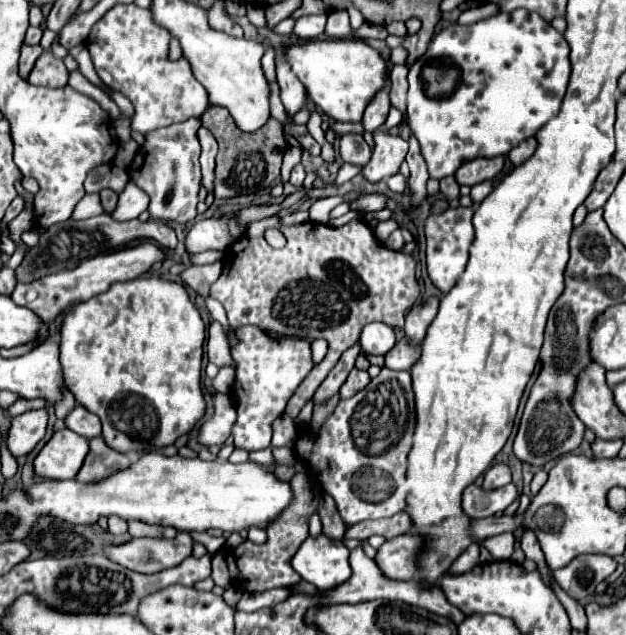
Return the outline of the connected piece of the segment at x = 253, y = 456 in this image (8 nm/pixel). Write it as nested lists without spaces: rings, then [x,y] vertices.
[[[266,448],[266,450],[256,450],[256,452],[250,452],[250,456],[248,456],[248,460],[252,460],[252,462],[260,462],[260,466],[276,466],[276,462],[274,462],[274,456],[272,456],[272,450],[270,448]]]

